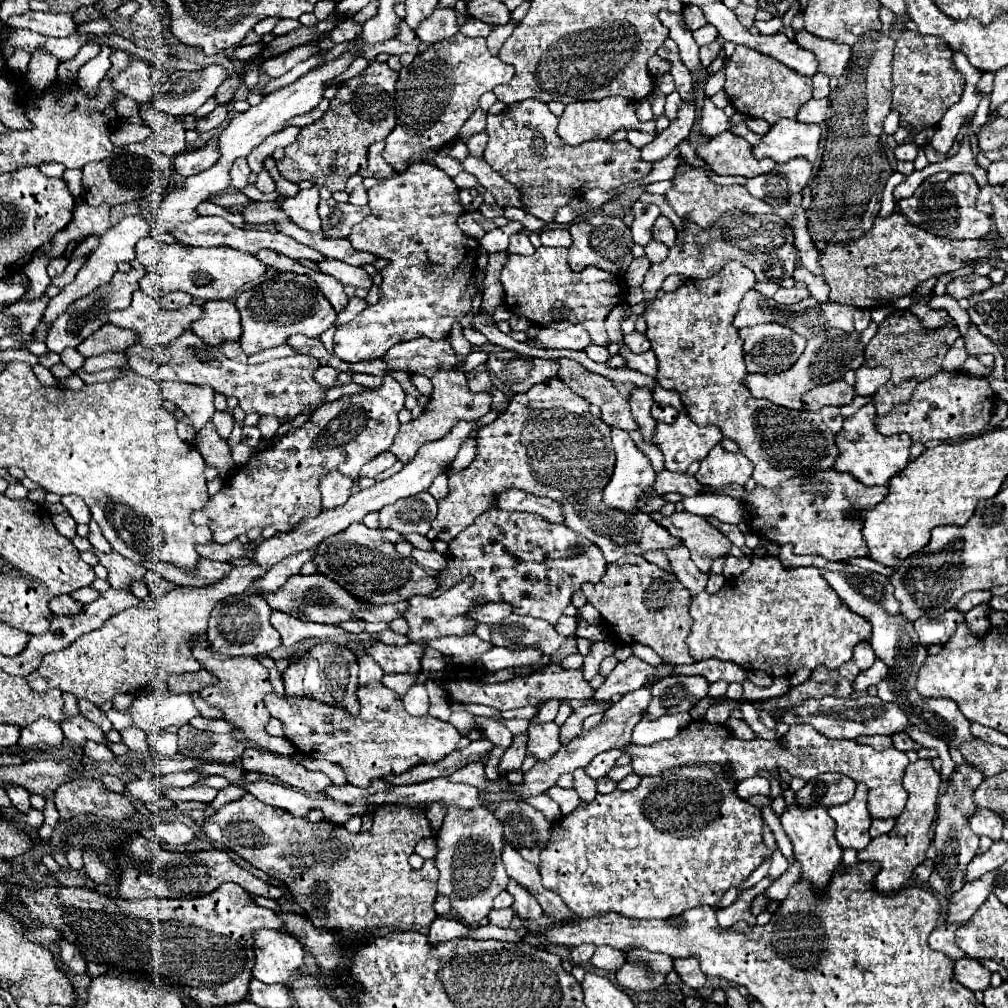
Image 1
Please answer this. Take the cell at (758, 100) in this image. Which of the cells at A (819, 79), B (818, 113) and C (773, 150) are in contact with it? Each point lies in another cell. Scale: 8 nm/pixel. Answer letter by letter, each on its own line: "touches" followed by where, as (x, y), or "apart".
A: touches (812, 86)
B: touches (801, 107)
C: touches (783, 118)

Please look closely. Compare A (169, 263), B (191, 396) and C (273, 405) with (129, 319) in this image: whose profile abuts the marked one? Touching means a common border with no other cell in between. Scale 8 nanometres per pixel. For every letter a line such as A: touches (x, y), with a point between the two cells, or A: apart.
A: touches (148, 293)
B: apart
C: touches (172, 339)

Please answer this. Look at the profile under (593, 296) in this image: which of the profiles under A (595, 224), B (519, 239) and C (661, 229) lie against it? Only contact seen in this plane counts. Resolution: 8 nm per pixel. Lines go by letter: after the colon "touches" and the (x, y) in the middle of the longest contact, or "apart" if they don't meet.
A: touches (589, 266)
B: touches (521, 253)
C: apart

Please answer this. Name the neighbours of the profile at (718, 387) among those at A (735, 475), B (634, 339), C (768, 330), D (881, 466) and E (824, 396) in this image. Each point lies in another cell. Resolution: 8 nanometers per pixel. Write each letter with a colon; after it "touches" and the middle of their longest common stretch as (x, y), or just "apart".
A: touches (749, 461)
B: touches (648, 340)
C: touches (742, 351)
D: touches (837, 450)
E: touches (810, 409)

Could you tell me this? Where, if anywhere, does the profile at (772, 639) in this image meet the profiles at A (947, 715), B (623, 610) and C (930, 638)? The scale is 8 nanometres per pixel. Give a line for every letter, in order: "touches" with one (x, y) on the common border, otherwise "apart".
A: touches (847, 605)
B: touches (689, 630)
C: apart

